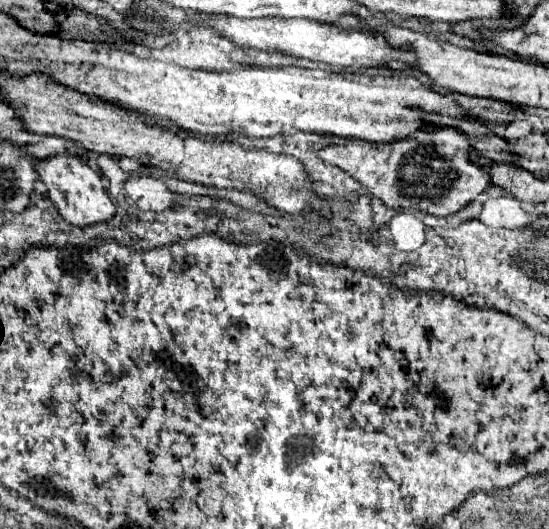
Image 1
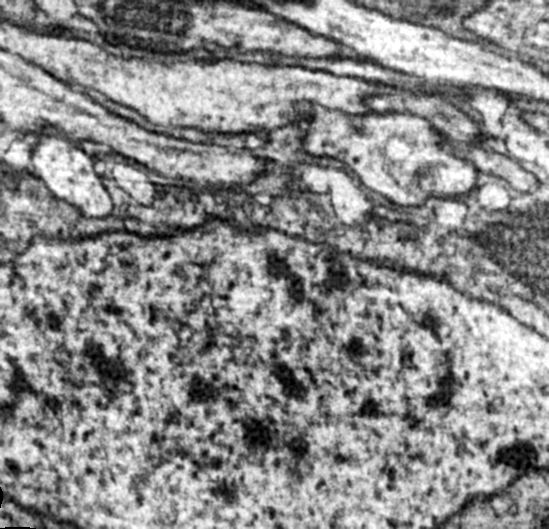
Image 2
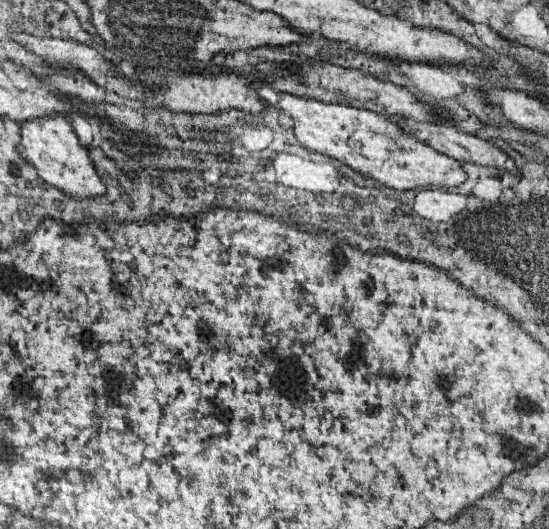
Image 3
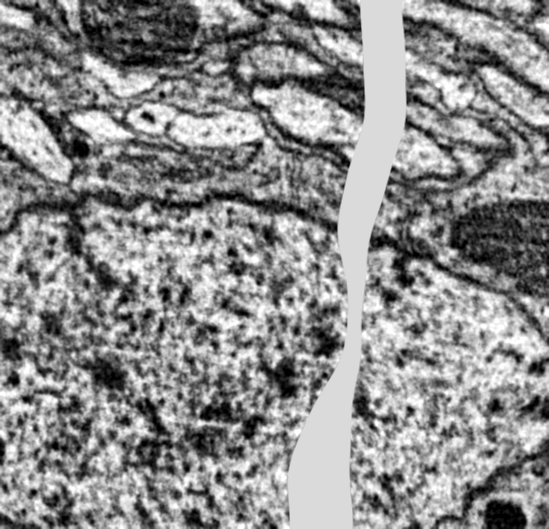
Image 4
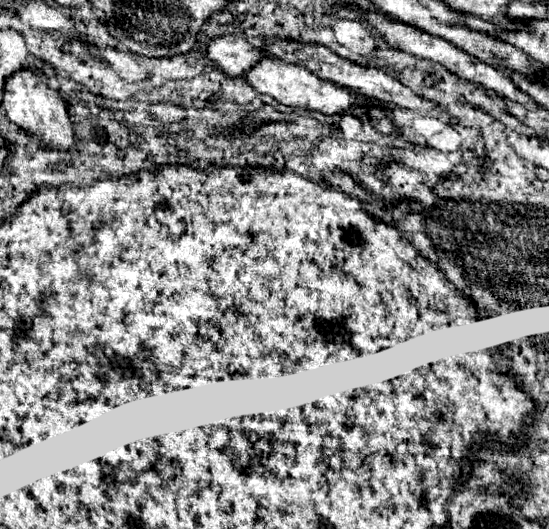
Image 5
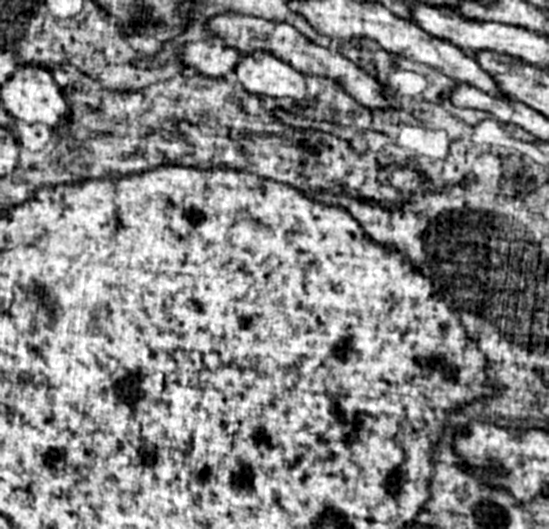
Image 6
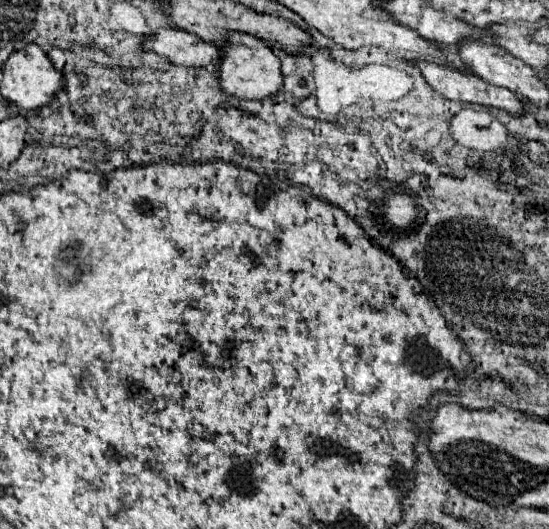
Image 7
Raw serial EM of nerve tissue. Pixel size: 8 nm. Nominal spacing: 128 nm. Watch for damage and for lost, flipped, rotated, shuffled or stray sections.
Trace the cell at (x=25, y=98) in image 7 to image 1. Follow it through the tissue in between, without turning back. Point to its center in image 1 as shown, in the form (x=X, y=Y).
(x=80, y=195)

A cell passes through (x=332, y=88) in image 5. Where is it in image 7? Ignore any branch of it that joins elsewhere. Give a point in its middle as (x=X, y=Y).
(x=247, y=69)

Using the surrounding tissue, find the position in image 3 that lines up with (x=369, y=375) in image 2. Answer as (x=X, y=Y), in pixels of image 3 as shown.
(x=369, y=375)

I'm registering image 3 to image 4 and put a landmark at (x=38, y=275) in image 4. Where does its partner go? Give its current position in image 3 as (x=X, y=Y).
(x=54, y=276)

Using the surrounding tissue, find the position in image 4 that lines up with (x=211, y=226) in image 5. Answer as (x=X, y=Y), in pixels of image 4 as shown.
(x=202, y=239)

